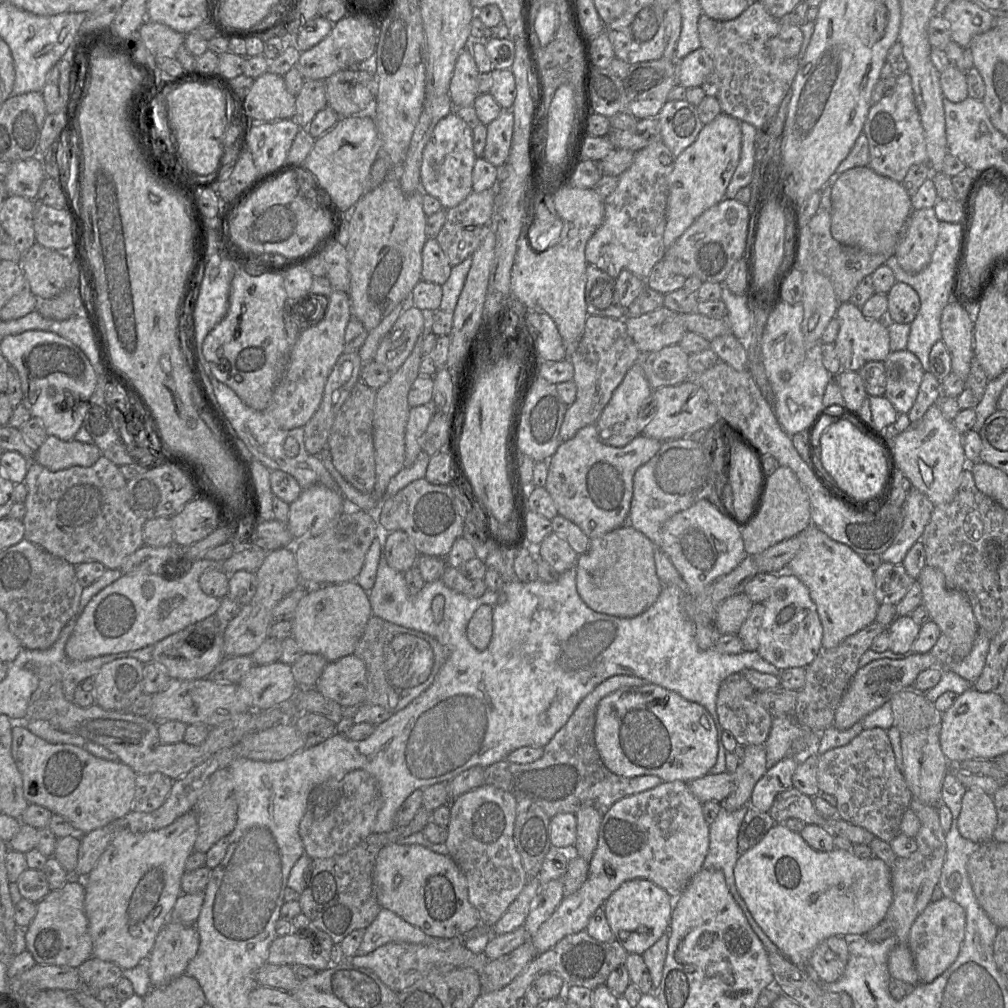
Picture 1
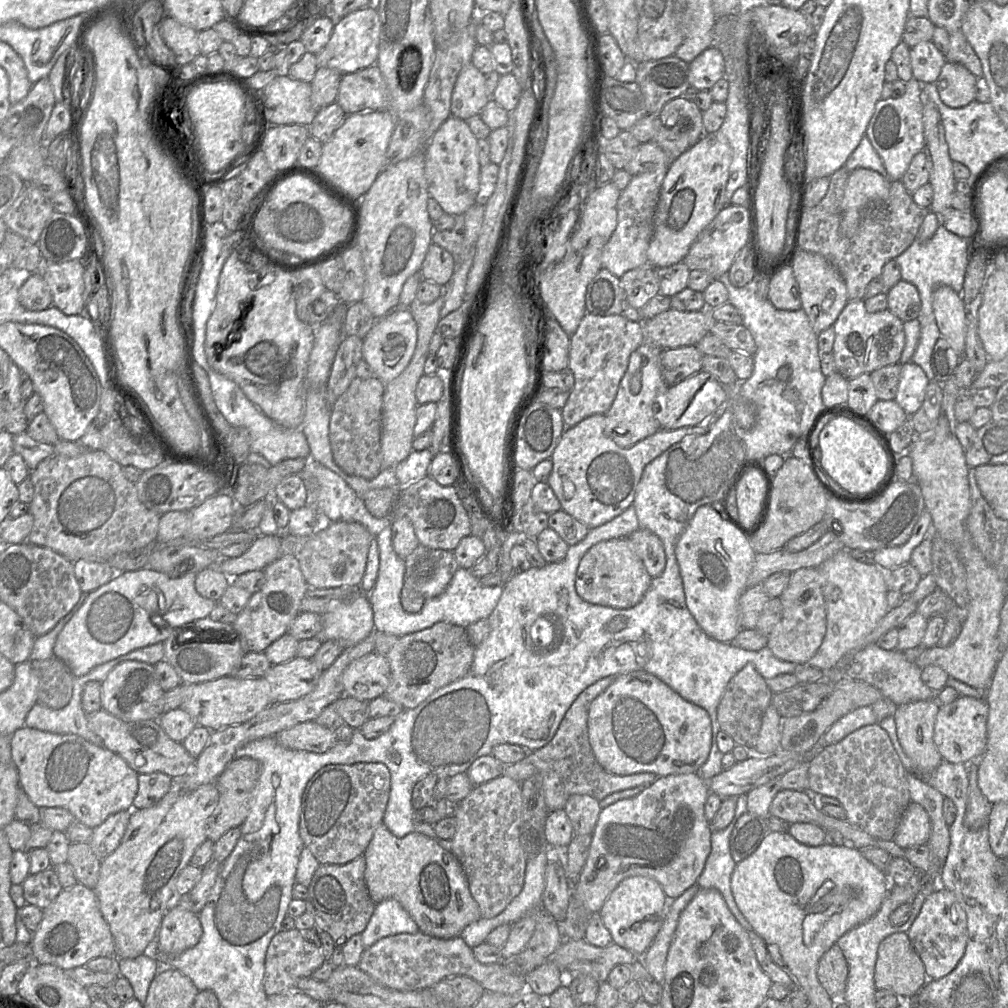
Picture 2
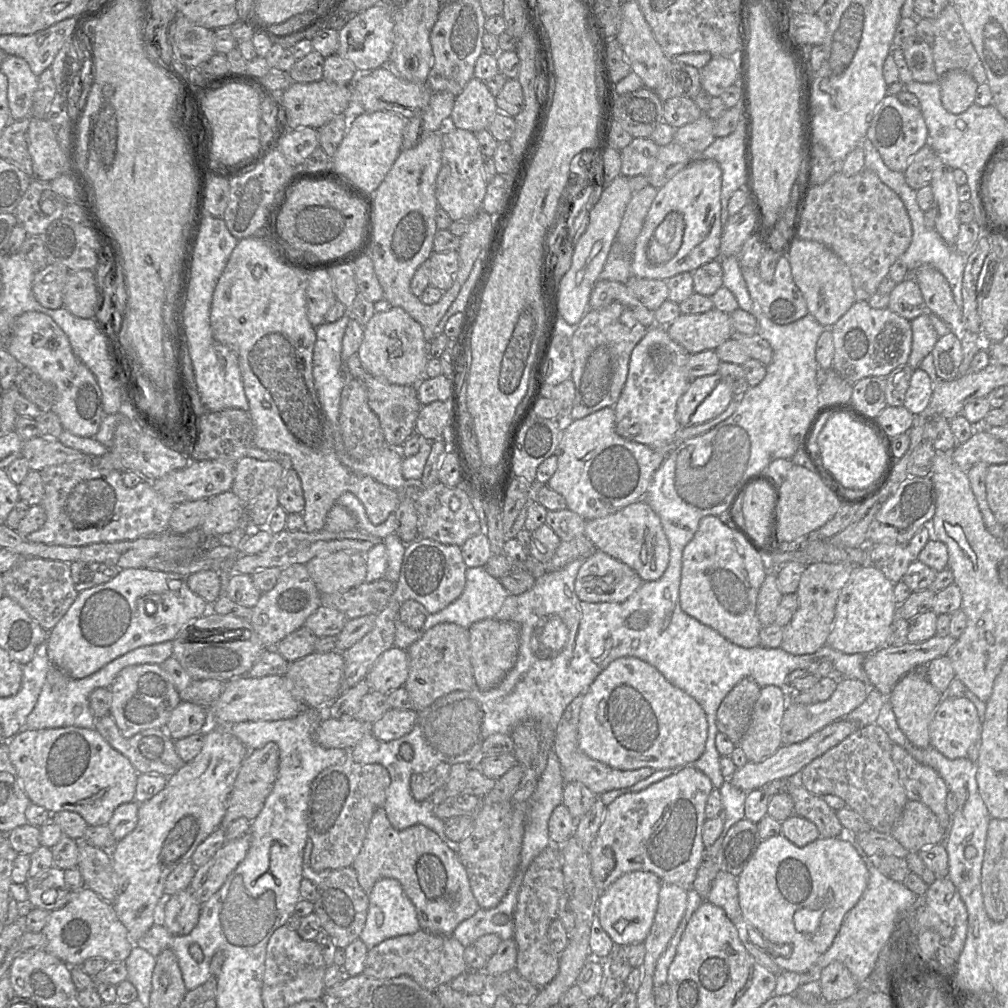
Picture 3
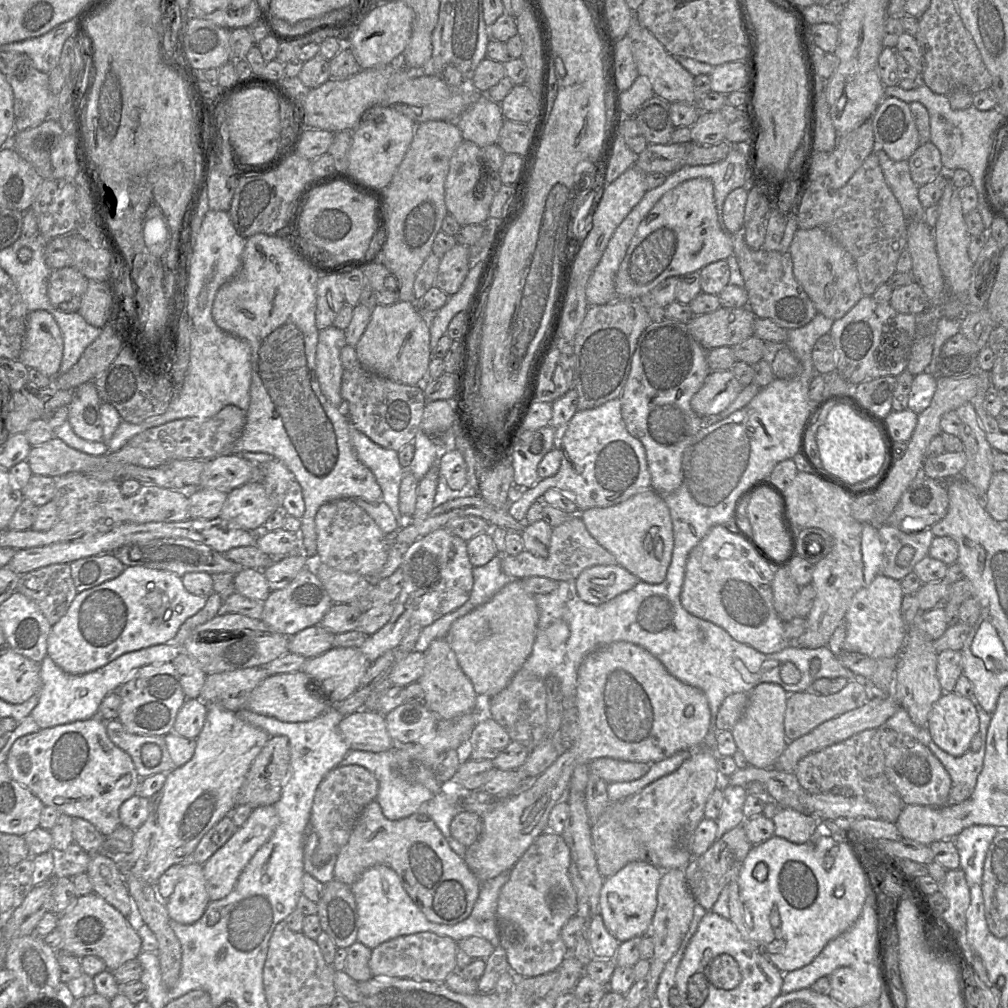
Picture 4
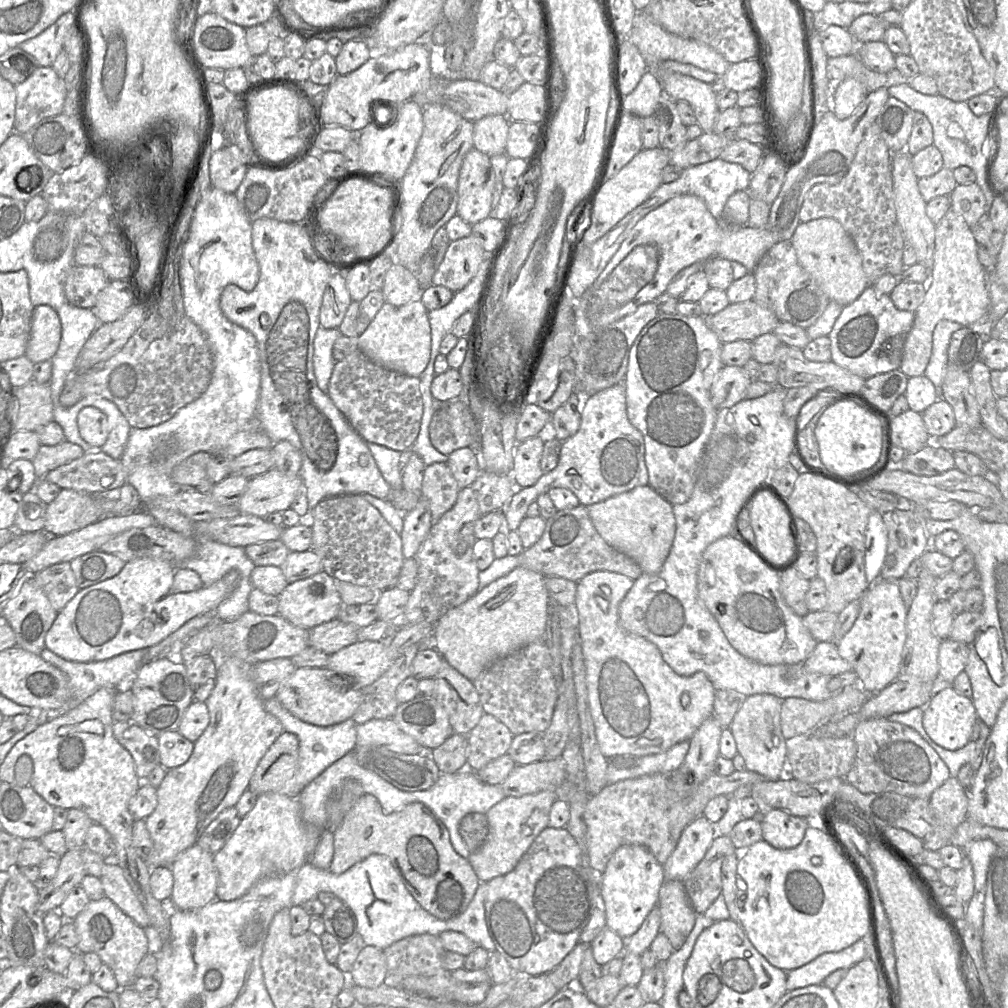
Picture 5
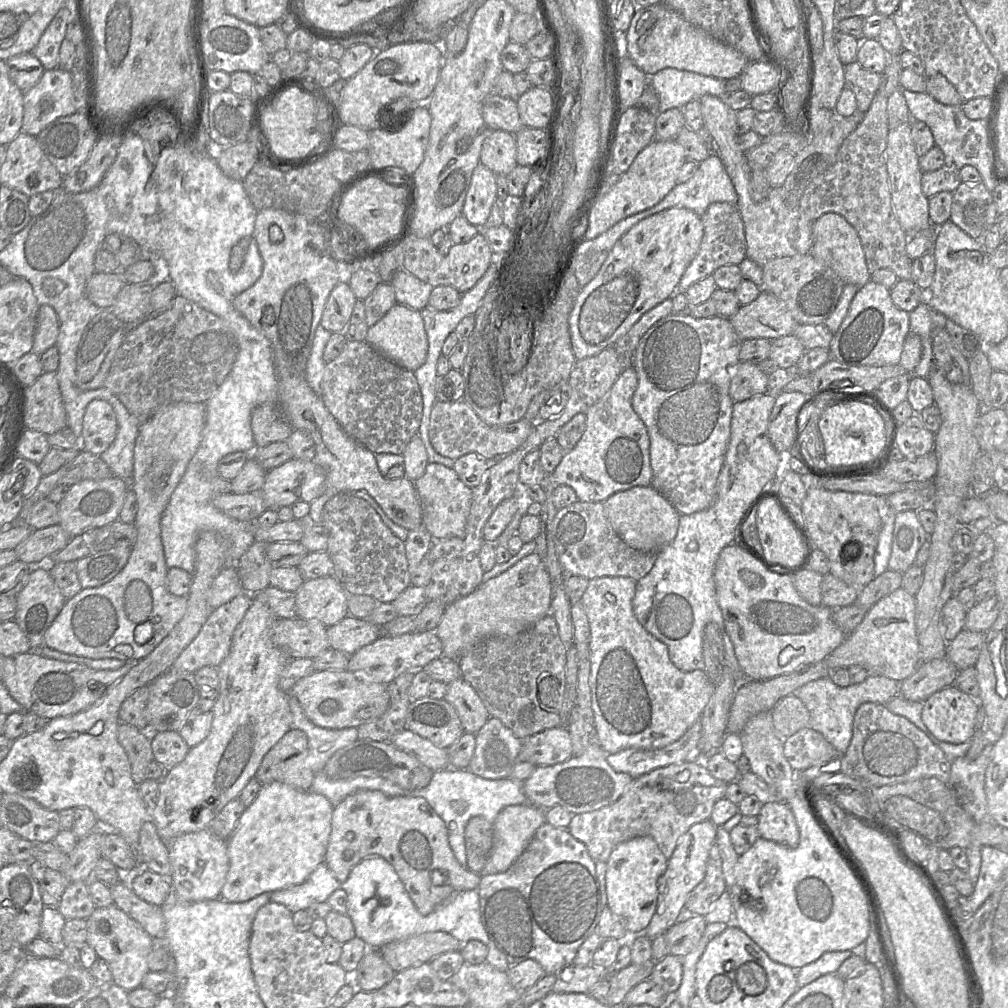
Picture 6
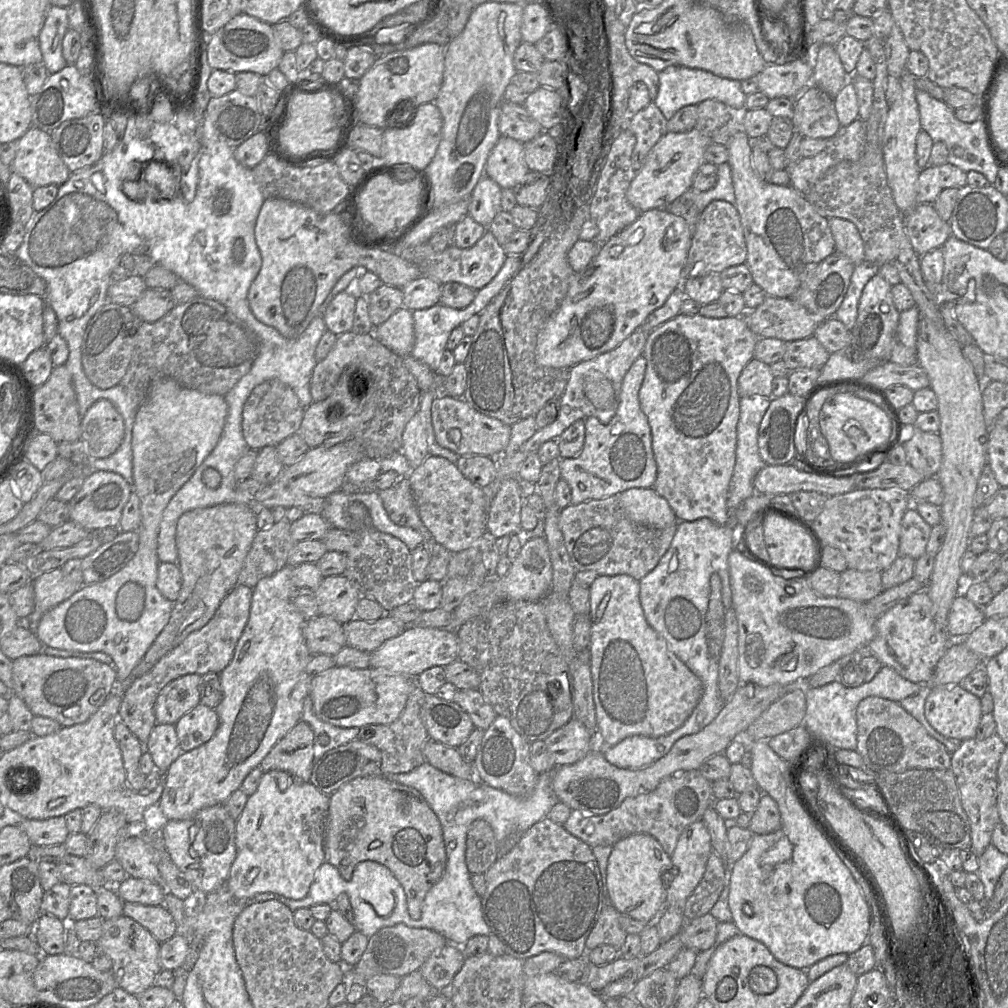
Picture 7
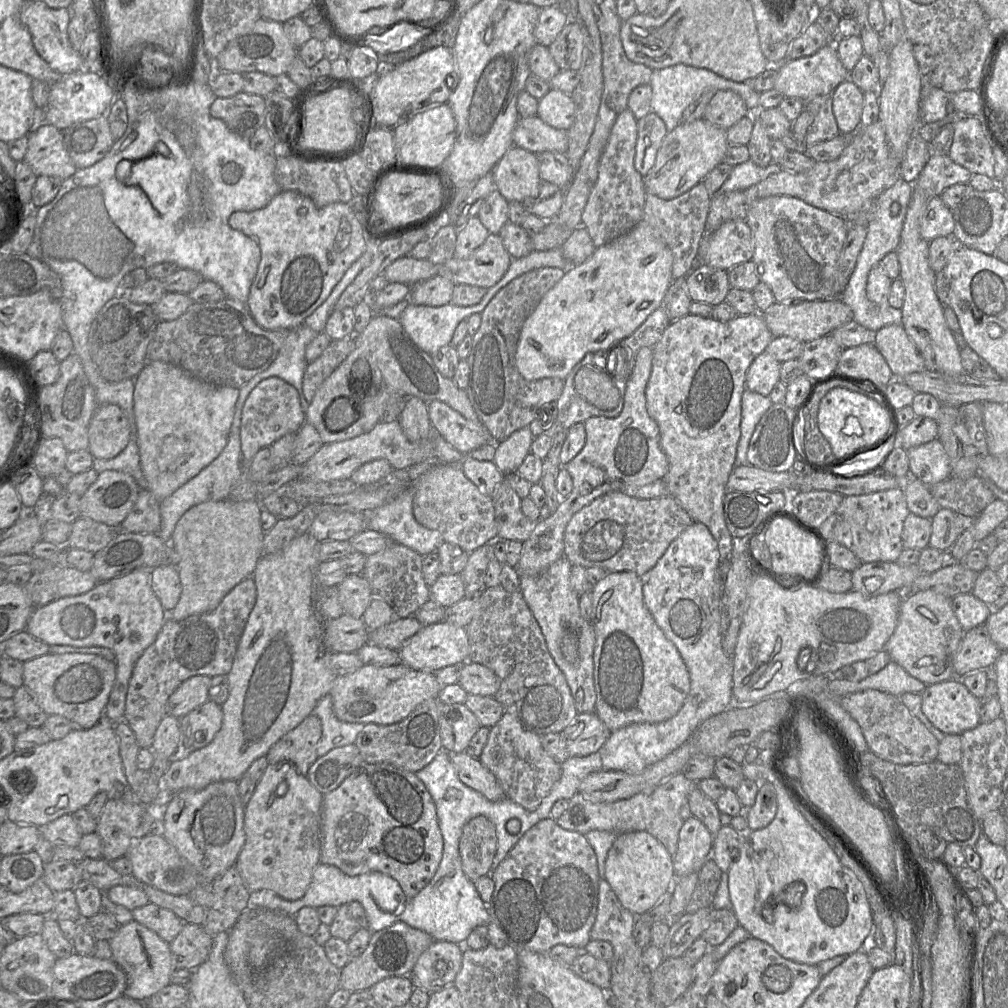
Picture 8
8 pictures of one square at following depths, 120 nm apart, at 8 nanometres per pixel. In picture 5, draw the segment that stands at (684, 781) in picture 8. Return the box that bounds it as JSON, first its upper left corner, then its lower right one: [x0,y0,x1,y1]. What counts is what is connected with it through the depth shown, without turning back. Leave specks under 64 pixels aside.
[583,770,766,876]

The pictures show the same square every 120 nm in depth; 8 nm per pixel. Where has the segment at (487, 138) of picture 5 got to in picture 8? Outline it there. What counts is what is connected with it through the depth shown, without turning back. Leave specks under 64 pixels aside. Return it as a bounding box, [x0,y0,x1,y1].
[492,145,539,201]

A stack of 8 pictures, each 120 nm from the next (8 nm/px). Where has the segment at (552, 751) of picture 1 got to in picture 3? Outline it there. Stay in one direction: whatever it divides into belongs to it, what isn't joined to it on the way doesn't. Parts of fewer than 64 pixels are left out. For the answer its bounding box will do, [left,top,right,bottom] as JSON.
[553,694,655,796]

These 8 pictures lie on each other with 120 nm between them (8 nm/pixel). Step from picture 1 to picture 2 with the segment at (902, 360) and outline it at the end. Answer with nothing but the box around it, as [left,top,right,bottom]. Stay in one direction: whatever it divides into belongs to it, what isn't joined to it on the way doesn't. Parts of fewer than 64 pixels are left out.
[895,361,929,417]

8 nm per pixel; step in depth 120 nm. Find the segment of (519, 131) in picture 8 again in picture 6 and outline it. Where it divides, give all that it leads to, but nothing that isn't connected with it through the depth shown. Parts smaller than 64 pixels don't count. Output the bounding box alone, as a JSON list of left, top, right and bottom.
[482,93,524,134]

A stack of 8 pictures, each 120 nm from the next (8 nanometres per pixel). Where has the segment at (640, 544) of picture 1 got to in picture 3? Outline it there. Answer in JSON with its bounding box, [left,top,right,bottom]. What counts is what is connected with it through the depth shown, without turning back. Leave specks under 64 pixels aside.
[575,549,643,602]

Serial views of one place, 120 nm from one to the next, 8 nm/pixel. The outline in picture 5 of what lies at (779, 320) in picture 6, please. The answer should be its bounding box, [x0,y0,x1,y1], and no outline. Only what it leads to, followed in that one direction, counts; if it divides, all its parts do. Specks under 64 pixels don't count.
[704,299,779,343]

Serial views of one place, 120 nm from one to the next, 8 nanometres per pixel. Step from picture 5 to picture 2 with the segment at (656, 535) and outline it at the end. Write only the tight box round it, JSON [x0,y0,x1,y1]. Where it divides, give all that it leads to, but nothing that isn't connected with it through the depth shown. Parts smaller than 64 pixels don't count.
[620,528,666,577]

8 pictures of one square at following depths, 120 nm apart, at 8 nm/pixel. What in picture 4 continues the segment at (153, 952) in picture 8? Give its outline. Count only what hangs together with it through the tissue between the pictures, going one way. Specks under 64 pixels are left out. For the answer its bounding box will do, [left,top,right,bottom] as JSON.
[56,892,142,971]

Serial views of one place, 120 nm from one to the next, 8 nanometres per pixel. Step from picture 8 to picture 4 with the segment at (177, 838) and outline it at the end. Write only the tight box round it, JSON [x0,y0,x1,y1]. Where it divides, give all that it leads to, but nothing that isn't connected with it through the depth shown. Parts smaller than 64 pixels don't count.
[166,860,210,924]

